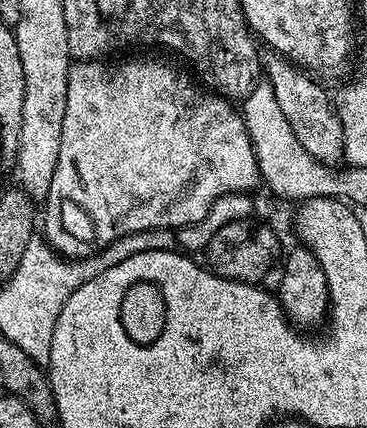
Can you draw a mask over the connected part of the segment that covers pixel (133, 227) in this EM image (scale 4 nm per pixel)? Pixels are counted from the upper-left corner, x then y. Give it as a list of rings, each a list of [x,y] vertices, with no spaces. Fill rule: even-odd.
[[[88,59],[85,61],[78,61],[71,66],[68,73],[68,101],[66,102],[66,108],[64,109],[64,129],[60,129],[60,157],[56,157],[56,173],[52,177],[52,189],[48,189],[46,198],[44,200],[44,206],[46,206],[46,239],[51,248],[57,254],[68,259],[85,259],[88,255],[95,254],[96,246],[94,242],[98,242],[99,248],[104,248],[109,243],[115,243],[120,237],[125,235],[131,235],[132,233],[140,233],[141,231],[151,231],[157,227],[164,227],[167,229],[177,229],[180,227],[187,227],[192,225],[196,221],[200,221],[208,213],[208,209],[212,209],[212,205],[221,195],[232,195],[235,193],[246,193],[251,189],[249,187],[259,186],[260,176],[258,173],[258,158],[254,152],[254,146],[252,141],[248,137],[246,132],[246,122],[242,119],[241,110],[231,100],[222,98],[221,95],[215,95],[213,91],[207,89],[205,86],[193,83],[184,72],[178,67],[173,67],[170,63],[165,63],[162,59],[130,59],[127,63],[110,63],[114,61],[99,61],[97,59]],[[86,207],[94,207],[94,223],[90,220],[90,215],[86,212]]]

